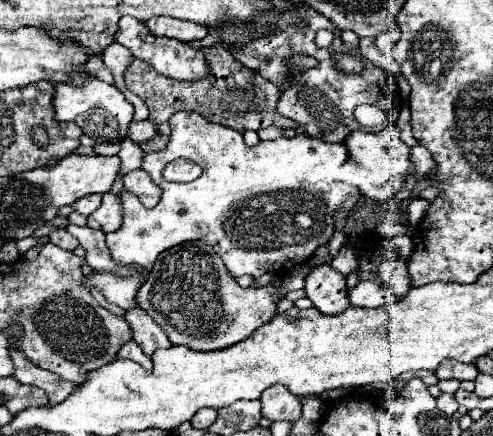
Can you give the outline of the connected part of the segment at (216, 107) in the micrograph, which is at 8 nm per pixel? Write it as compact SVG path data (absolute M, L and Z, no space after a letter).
M211 46L211 48L201 48L203 56L207 58L207 66L211 74L201 80L191 80L191 82L179 82L173 78L167 78L159 74L151 64L143 60L133 60L131 66L125 70L125 84L127 88L137 94L149 108L149 120L155 122L157 126L157 136L141 142L143 152L157 152L167 146L167 128L169 128L169 116L177 110L187 110L187 112L199 112L203 118L209 122L247 132L247 130L261 130L267 126L275 128L297 128L293 120L283 118L277 112L277 102L279 102L279 88L253 70L247 70L241 62L233 58L233 54L223 48L223 46Z

